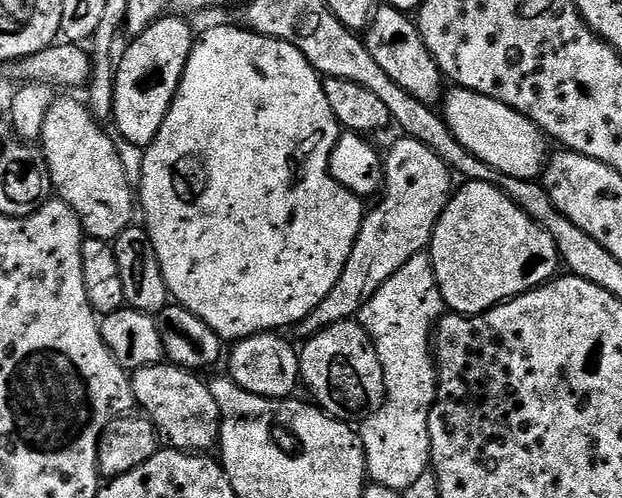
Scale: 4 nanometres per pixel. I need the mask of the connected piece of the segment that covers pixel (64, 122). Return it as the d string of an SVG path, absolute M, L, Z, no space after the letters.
M53 98L50 113L46 113L46 125L42 125L39 142L42 144L44 160L50 169L52 189L55 198L61 199L79 217L84 226L85 236L94 239L114 241L120 234L133 226L134 187L126 181L126 172L122 169L122 160L118 157L116 139L103 131L101 120L92 114L83 102L76 99Z

